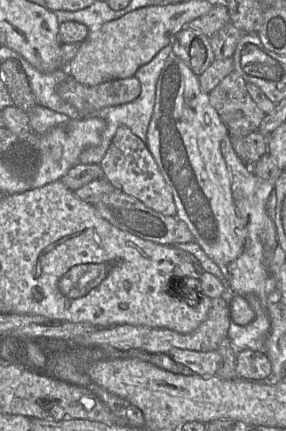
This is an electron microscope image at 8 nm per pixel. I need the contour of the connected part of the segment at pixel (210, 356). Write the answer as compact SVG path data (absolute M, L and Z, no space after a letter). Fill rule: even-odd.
M174 348L168 354L173 361L188 367L194 374L202 377L215 376L221 361L217 350L199 352Z

